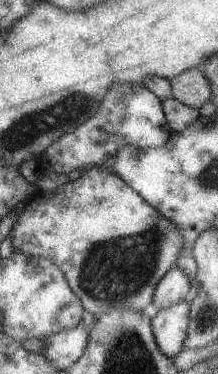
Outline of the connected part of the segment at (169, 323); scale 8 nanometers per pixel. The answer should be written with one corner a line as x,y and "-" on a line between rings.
188,300
152,313
150,320
153,336
159,350
169,358
183,349
188,331
190,304

